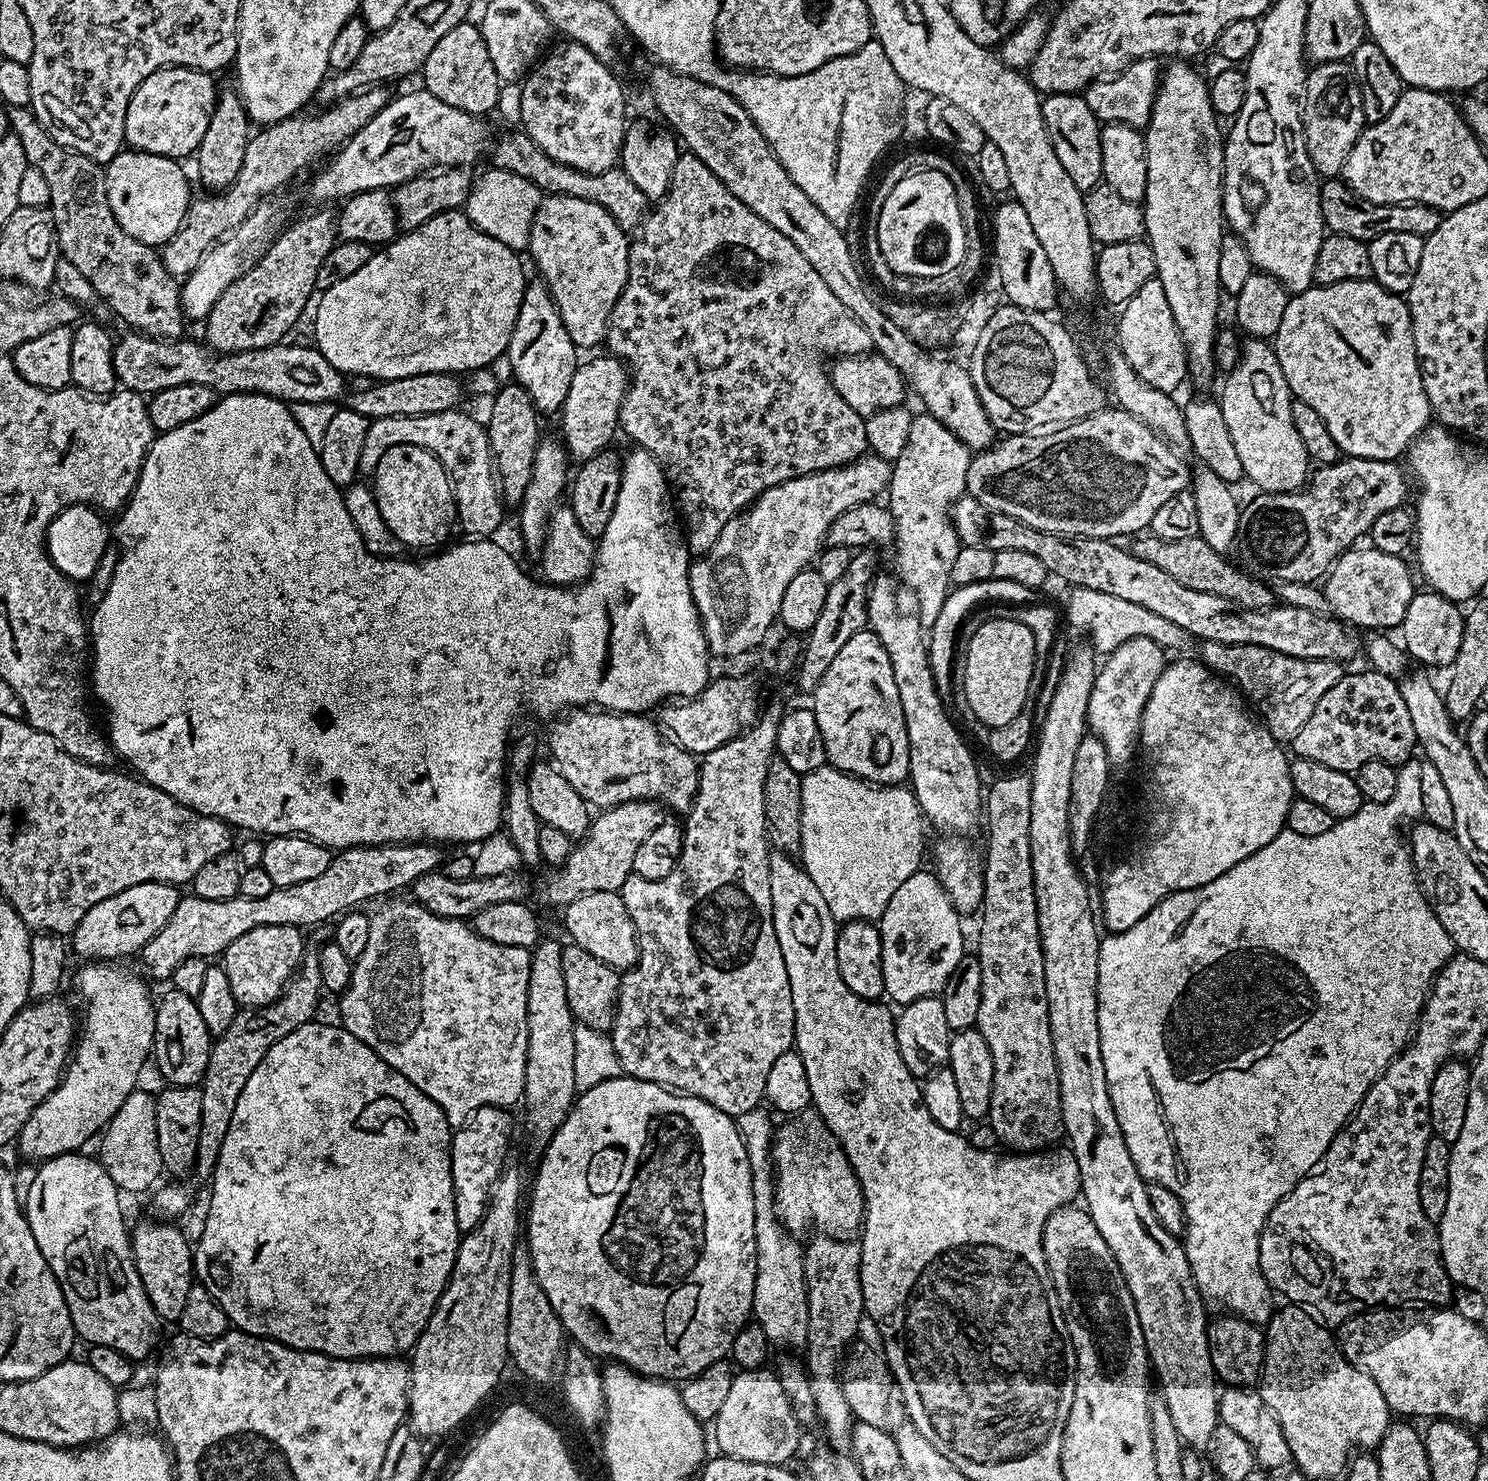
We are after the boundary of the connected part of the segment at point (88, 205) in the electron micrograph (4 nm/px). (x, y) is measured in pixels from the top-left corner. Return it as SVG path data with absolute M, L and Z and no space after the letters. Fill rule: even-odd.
M31 107L26 108L8 108L8 126L11 135L18 138L18 142L22 144L22 154L26 158L28 167L38 170L38 174L42 174L42 178L46 178L46 187L50 189L50 198L47 202L47 207L50 209L50 224L54 229L54 240L58 245L58 252L61 257L65 256L66 259L72 263L72 268L97 292L98 295L104 296L104 300L125 320L129 325L129 329L135 330L143 335L152 336L156 340L179 340L185 335L184 324L186 325L186 317L180 307L180 289L181 285L167 272L164 268L164 261L161 253L157 251L153 245L143 244L138 242L138 238L130 238L130 234L126 234L126 230L122 230L118 226L118 222L114 218L114 214L108 205L108 195L104 189L104 172L101 165L97 164L95 160L86 158L82 154L78 154L74 150L70 150L66 146L62 146L58 142L54 142L54 138L50 138L50 134L46 134L46 130L36 120L36 115L32 113Z

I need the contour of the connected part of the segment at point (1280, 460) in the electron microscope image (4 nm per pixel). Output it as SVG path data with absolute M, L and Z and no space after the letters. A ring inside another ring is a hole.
M1249 339L1247 343L1233 371L1222 380L1224 389L1218 395L1222 418L1230 432L1230 442L1238 450L1245 477L1252 479L1264 494L1295 492L1304 487L1310 475L1310 461L1306 446L1302 446L1294 430L1294 397L1278 366L1275 347L1268 340Z

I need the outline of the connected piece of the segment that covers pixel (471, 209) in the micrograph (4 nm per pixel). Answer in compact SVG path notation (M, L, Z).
M492 166L489 169L469 191L466 215L480 232L494 237L507 248L523 249L528 243L528 231L532 228L532 215L536 212L538 189L526 178L507 172L505 168Z

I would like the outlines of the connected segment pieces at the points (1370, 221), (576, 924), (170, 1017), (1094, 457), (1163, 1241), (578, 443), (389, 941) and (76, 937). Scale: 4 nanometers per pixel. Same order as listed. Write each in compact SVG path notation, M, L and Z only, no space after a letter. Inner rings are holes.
M1328 178L1319 185L1320 213L1324 227L1331 235L1358 238L1370 241L1382 234L1418 234L1429 236L1438 227L1442 219L1435 208L1421 204L1375 204L1352 191L1343 179Z
M586 892L565 908L568 909L564 912L564 924L572 935L571 943L617 970L627 970L635 964L638 955L636 927L619 892Z
M168 990L154 1008L156 1014L156 1039L154 1041L154 1064L160 1067L162 1075L172 1086L196 1086L204 1079L204 1072L208 1069L208 1058L212 1054L214 1036L211 1036L210 1025L204 1021L200 1013L200 1005L195 999L175 990Z
M1119 406L1105 407L1093 413L1092 416L1079 420L1076 423L1066 424L1057 427L1055 430L1044 430L1039 434L1008 434L1003 437L1004 441L997 443L995 446L977 453L972 456L972 461L968 467L966 474L966 482L968 483L966 492L975 500L982 500L989 512L998 514L1007 514L1012 512L1010 518L1014 518L1018 522L1022 522L1027 528L1033 528L1039 532L1049 532L1061 538L1087 538L1089 540L1107 540L1109 538L1120 538L1116 536L1128 536L1140 534L1149 527L1152 521L1154 510L1166 502L1170 497L1185 491L1184 486L1189 485L1190 476L1185 473L1186 470L1181 466L1180 460L1175 451L1169 448L1156 433L1150 431L1142 421L1135 419L1128 412Z
M1098 1112L1094 1120L1094 1136L1090 1142L1090 1160L1078 1162L1080 1171L1080 1192L1089 1217L1098 1232L1105 1239L1111 1258L1116 1259L1120 1272L1124 1275L1123 1287L1132 1295L1140 1325L1144 1331L1144 1347L1151 1367L1156 1367L1156 1376L1160 1379L1159 1391L1174 1418L1181 1441L1189 1449L1204 1450L1213 1443L1218 1423L1218 1381L1212 1371L1212 1355L1208 1353L1209 1339L1204 1320L1204 1308L1200 1304L1188 1301L1188 1284L1190 1288L1190 1269L1183 1245L1164 1228L1159 1228L1152 1221L1152 1206L1148 1202L1148 1188L1143 1176L1136 1168L1122 1130L1110 1112Z
M603 354L597 360L588 360L573 371L570 390L560 407L560 432L563 447L573 461L583 462L599 456L605 451L612 431L617 431L620 416L620 403L630 383L626 368L611 354Z
M420 910L424 912L416 912L413 916L408 916L405 918L401 924L390 924L385 922L384 919L380 918L377 921L375 920L374 926L370 930L370 938L367 940L367 950L360 955L353 963L352 969L352 978L351 982L348 984L348 989L345 993L341 995L340 1002L340 1014L342 1020L340 1020L341 1025L347 1029L348 1032L354 1034L356 1038L362 1041L363 1044L369 1045L374 1051L380 1056L380 1059L384 1061L388 1067L394 1069L397 1073L407 1078L407 1080L415 1086L420 1092L425 1092L431 1098L432 1101L437 1104L439 1108L444 1111L444 1116L448 1120L449 1125L460 1126L465 1123L469 1118L475 1116L479 1108L487 1108L489 1106L509 1106L516 1099L518 1101L524 1095L524 1070L527 1066L527 1044L528 1044L528 1034L527 1034L527 986L528 986L528 977L523 971L520 972L516 969L516 964L512 960L508 960L508 956L503 947L499 944L494 944L490 940L483 940L480 936L476 935L475 931L471 927L468 928L460 920L443 920L440 916L435 916L435 911L432 910Z
M139 884L130 886L90 910L70 933L70 948L92 962L112 960L115 956L139 953L150 942L158 930L166 924L170 914L176 909L177 889L170 884Z

